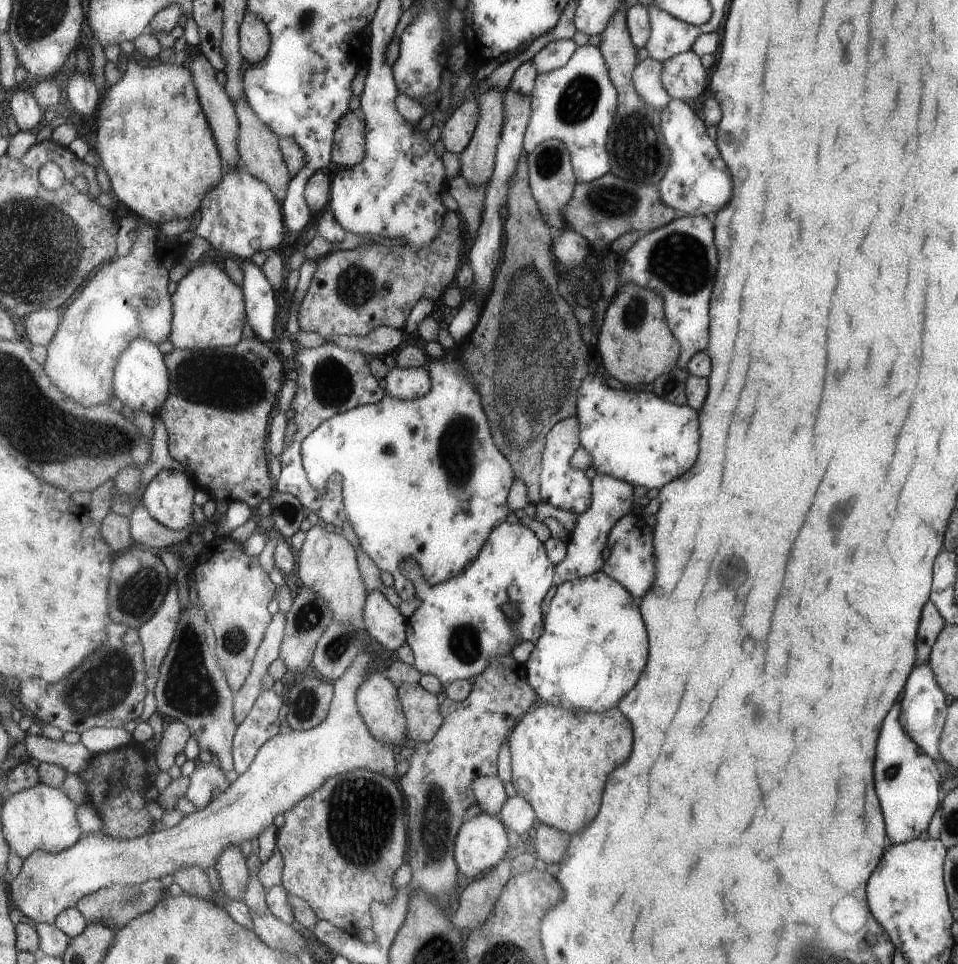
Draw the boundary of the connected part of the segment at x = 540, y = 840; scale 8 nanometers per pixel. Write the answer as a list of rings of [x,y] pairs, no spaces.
[[[540,824],[533,839],[535,848],[533,855],[543,860],[545,864],[558,864],[567,848],[569,837],[566,832]]]

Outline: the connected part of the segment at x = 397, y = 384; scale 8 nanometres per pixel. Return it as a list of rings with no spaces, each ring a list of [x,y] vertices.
[[[392,367],[382,380],[387,395],[399,400],[413,400],[429,392],[431,374],[426,367]]]

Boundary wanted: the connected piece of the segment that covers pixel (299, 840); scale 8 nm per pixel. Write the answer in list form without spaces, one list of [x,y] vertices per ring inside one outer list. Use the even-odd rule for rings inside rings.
[[[351,769],[337,773],[329,779],[325,779],[319,788],[304,796],[299,803],[282,815],[284,824],[277,829],[274,848],[279,851],[282,858],[280,884],[284,890],[293,896],[302,898],[311,907],[312,913],[317,919],[330,922],[334,927],[347,932],[347,934],[357,936],[357,930],[369,928],[372,919],[369,918],[369,904],[371,902],[387,904],[395,896],[395,888],[391,884],[391,878],[393,878],[395,870],[403,864],[403,852],[405,852],[405,822],[401,816],[401,794],[399,794],[397,786],[393,784],[393,778],[383,778],[381,773],[374,773],[367,769]]]

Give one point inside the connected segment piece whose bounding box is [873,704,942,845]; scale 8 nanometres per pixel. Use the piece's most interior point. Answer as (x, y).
(907, 781)

